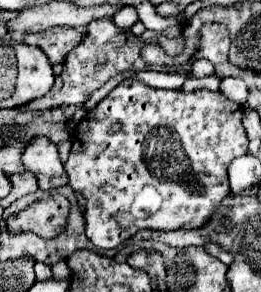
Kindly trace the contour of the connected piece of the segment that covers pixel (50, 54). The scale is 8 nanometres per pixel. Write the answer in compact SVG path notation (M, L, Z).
M52 27L42 33L30 33L26 35L24 43L26 45L36 45L40 47L50 63L62 63L66 59L66 53L70 53L80 41L82 41L82 31L72 29L72 27Z

